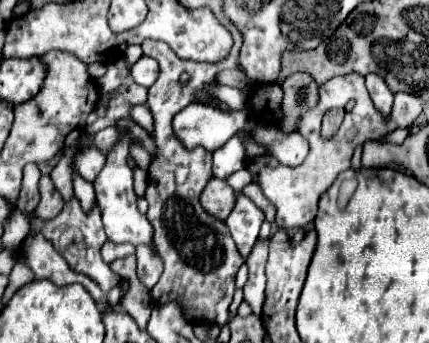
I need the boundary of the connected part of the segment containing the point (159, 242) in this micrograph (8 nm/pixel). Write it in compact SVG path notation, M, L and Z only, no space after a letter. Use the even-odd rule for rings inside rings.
M224 18L226 28L230 30L232 38L234 38L234 46L232 52L228 54L228 58L216 62L216 64L208 64L208 62L192 62L192 60L182 60L176 58L176 52L158 40L144 40L142 42L142 50L146 56L152 56L154 60L158 60L160 64L160 74L158 80L148 88L148 108L154 116L154 130L152 130L152 140L156 144L156 152L152 154L150 166L148 166L148 188L146 188L146 200L150 204L148 208L148 220L154 226L154 244L158 246L158 254L164 260L164 272L158 280L158 284L152 288L152 298L156 302L168 302L168 300L180 300L182 304L190 306L190 318L194 322L210 322L216 326L224 326L228 322L228 308L232 302L232 294L236 290L236 272L242 266L242 256L236 250L236 244L232 242L232 236L228 234L228 226L214 218L212 214L208 214L202 204L200 204L200 194L204 190L204 186L208 184L208 180L212 178L212 154L204 148L194 148L194 150L186 150L180 140L174 136L172 132L172 116L182 110L184 106L188 106L190 102L194 102L194 90L196 88L204 88L204 84L214 82L214 76L220 70L230 70L230 68L238 68L236 66L236 58L238 58L238 50L242 46L242 36L240 32L232 26L232 22L228 18ZM184 72L190 72L190 80L186 84L180 82L180 76Z

